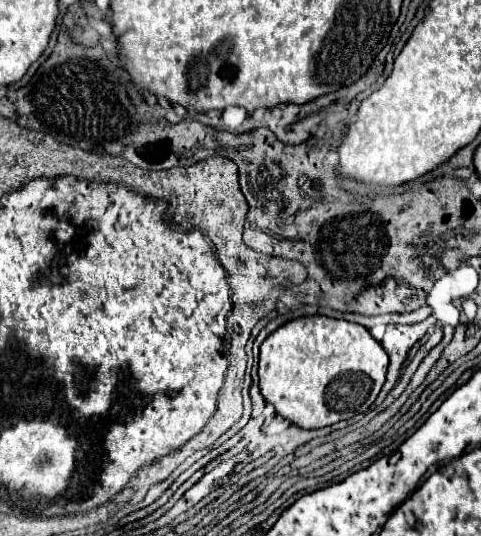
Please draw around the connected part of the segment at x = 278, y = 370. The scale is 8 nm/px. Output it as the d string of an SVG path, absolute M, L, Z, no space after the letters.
M309 315L287 321L263 341L259 387L279 415L301 429L319 429L365 413L385 383L387 367L389 355L363 325Z

